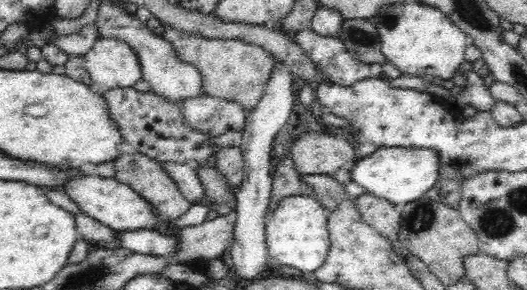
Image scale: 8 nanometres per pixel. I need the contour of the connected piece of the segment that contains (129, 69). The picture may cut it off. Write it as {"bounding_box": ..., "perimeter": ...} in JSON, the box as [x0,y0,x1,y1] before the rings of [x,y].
{"bounding_box":[83,37,141,89],"perimeter":[[[113,37],[100,38],[95,42],[93,48],[84,54],[83,60],[93,85],[102,84],[109,89],[131,88],[133,84],[141,80],[141,66],[136,52],[133,52],[133,49],[124,40],[113,39]]]}

